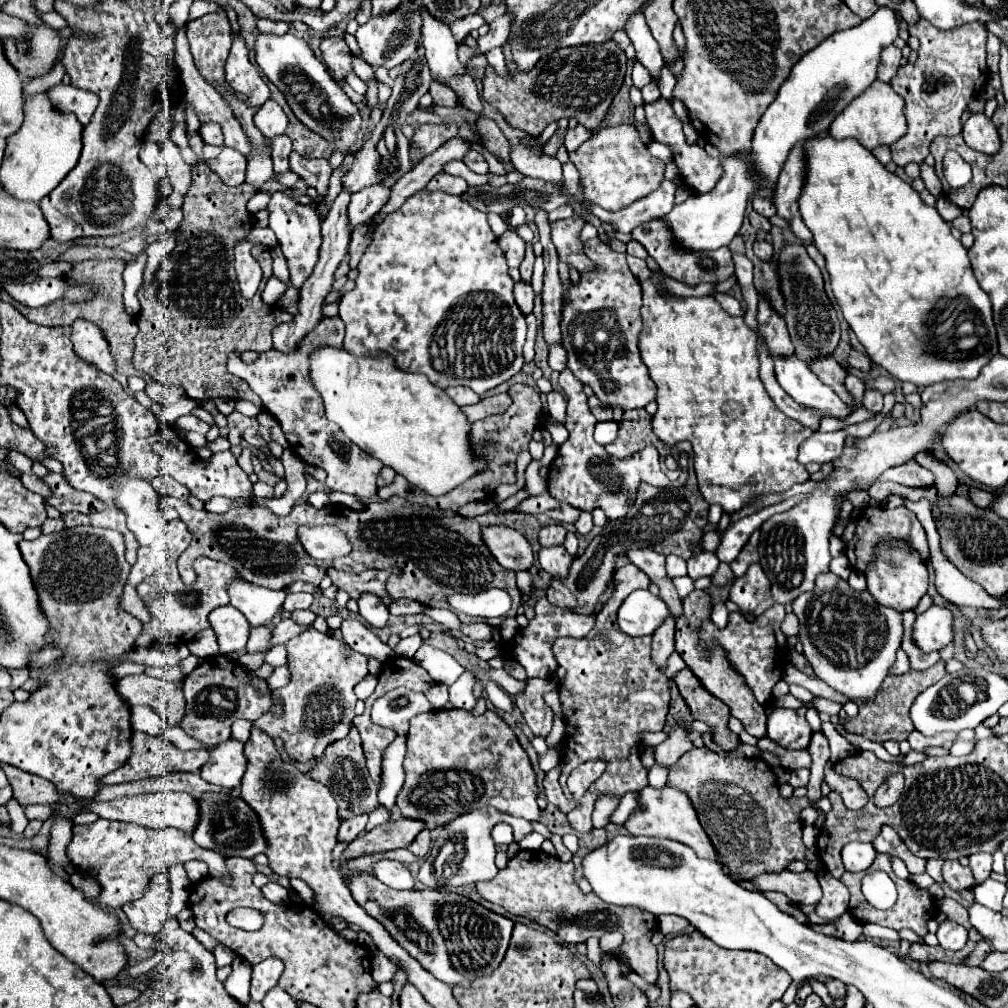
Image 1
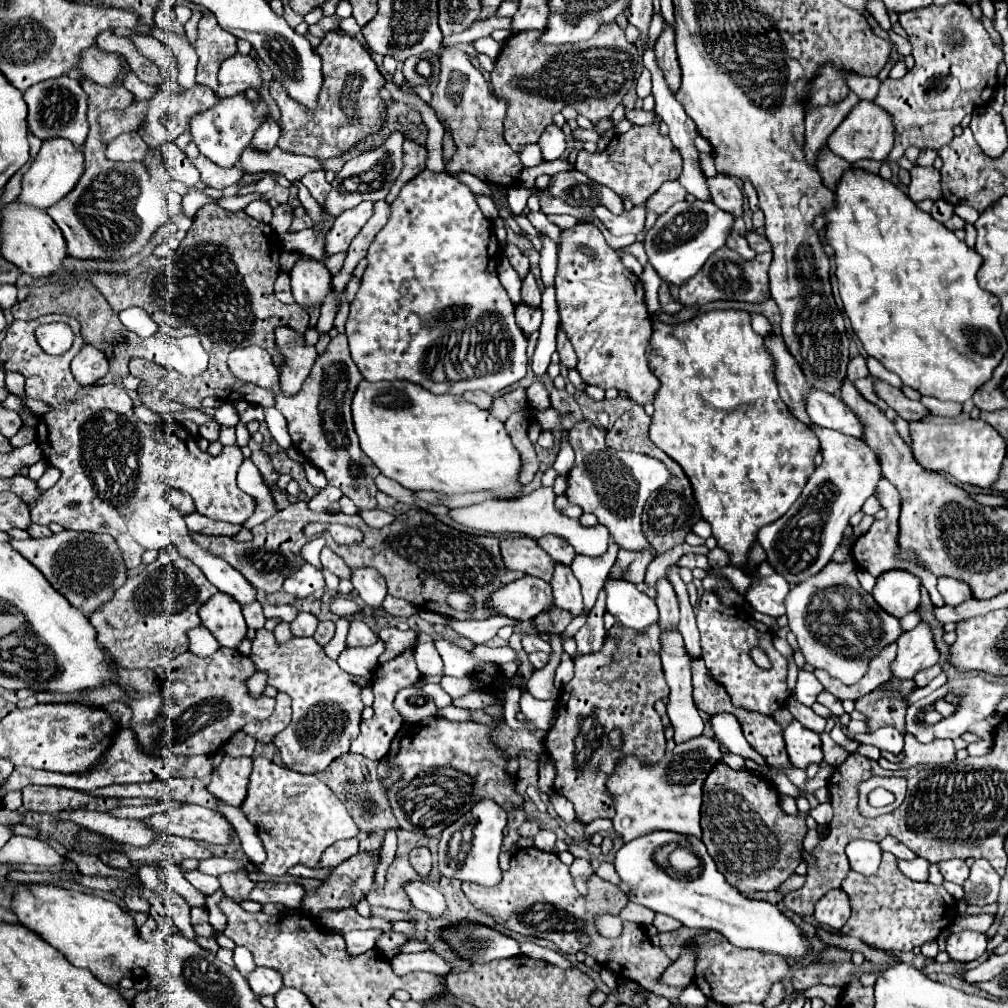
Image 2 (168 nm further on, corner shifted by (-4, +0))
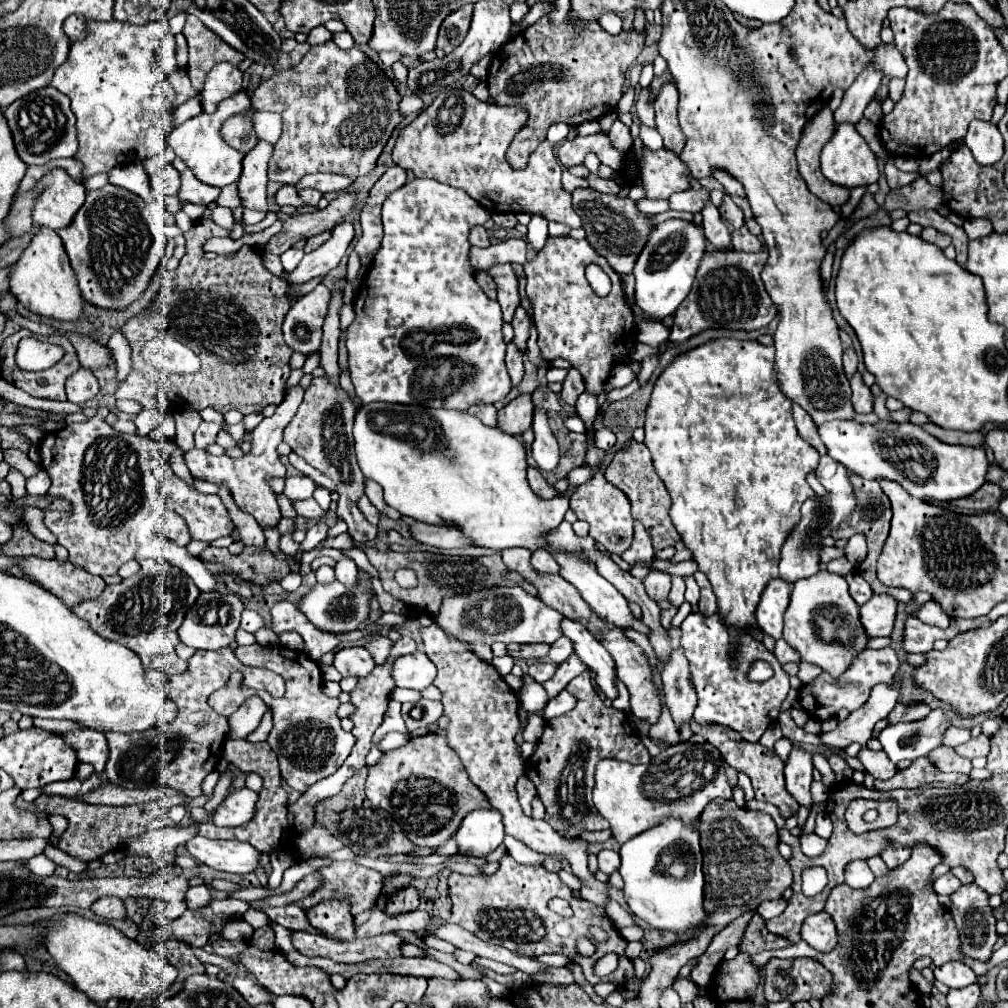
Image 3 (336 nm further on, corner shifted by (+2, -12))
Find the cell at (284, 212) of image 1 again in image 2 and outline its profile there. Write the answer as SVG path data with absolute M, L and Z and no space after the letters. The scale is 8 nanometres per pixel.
M299 254L299 260L291 268L293 298L301 306L321 304L331 286L331 274L325 264Z

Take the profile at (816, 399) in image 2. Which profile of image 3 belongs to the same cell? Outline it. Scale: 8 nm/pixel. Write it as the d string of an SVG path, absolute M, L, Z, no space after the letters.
M835 420L819 426L819 436L829 456L841 462L849 472L865 480L897 482L911 496L921 500L957 500L971 496L983 486L989 468L981 448L943 444L911 422L879 420L877 424L859 424L855 420Z

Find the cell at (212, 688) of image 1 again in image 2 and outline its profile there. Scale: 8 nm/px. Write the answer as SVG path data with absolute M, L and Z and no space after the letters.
M219 648L213 656L207 658L199 658L191 652L173 658L161 682L163 694L167 694L161 718L147 726L133 728L141 748L151 756L157 756L157 750L159 756L213 754L249 720L269 718L275 708L275 698L255 698L249 694L247 680L253 674L255 668L251 658L231 648Z

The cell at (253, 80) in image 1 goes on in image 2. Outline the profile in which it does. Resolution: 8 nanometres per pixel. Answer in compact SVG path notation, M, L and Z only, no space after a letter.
M233 54L221 64L219 70L219 96L233 96L233 94L243 94L245 90L257 90L261 92L263 80L261 80L261 70L259 64L245 54Z

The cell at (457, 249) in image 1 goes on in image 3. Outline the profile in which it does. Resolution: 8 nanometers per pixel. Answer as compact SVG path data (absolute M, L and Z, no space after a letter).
M415 178L413 182L405 184L397 192L393 192L385 202L383 202L383 226L385 226L385 236L381 242L379 252L375 254L371 268L367 272L365 286L361 286L361 308L355 306L355 320L347 330L347 352L349 352L349 372L351 372L351 382L355 386L357 396L361 398L363 404L371 402L389 402L389 404L417 404L417 406L427 406L427 408L455 408L455 410L467 410L471 404L487 402L493 404L497 400L503 400L509 390L511 390L511 380L505 368L505 342L501 334L501 308L497 300L491 300L473 280L473 268L467 260L469 256L469 230L477 224L485 224L485 220L491 214L483 210L471 196L467 196L459 188L451 188L447 184L441 184L437 180L429 178Z

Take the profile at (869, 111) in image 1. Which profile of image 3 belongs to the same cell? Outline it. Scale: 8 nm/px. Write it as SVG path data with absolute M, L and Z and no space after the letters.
M849 122L839 124L835 136L825 144L825 148L821 152L821 172L825 174L825 178L829 182L833 182L837 186L845 186L845 188L869 186L869 184L877 182L877 178L879 178L875 154L869 150L867 142L859 136L855 126Z

